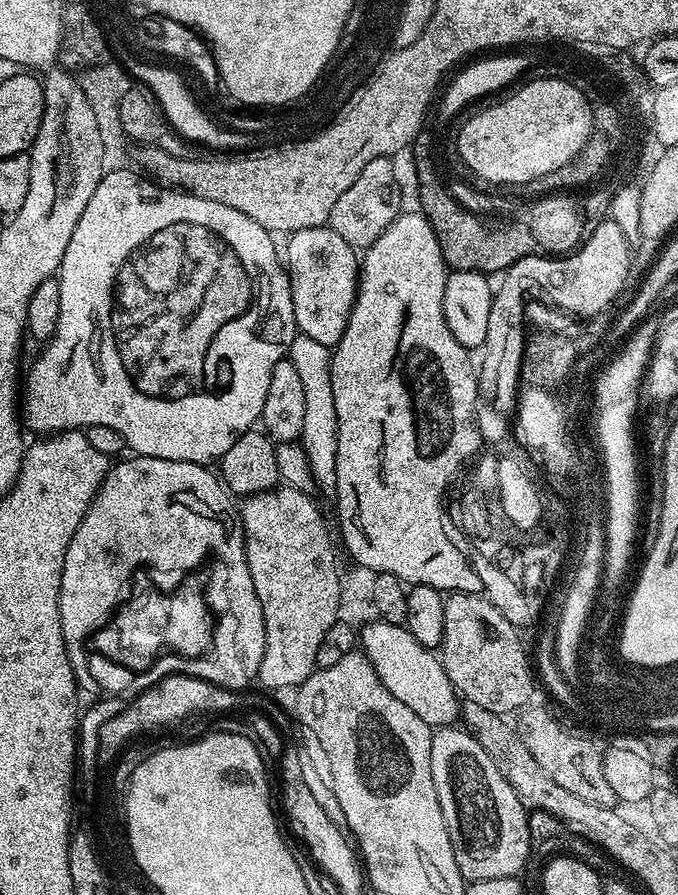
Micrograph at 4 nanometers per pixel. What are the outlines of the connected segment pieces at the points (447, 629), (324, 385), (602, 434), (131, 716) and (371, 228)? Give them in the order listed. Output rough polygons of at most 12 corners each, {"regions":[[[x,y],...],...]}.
{"regions":[[[483,595],[444,601],[438,649],[464,700],[533,699],[521,633]],[[297,334],[287,359],[302,381],[298,443],[322,493],[338,482],[333,349]],[[649,315],[596,382],[608,572],[630,562],[638,514],[632,426],[661,330]],[[168,676],[102,726],[100,751],[140,728],[220,714],[220,688]],[[366,162],[328,224],[367,250],[401,215],[396,168]]]}

